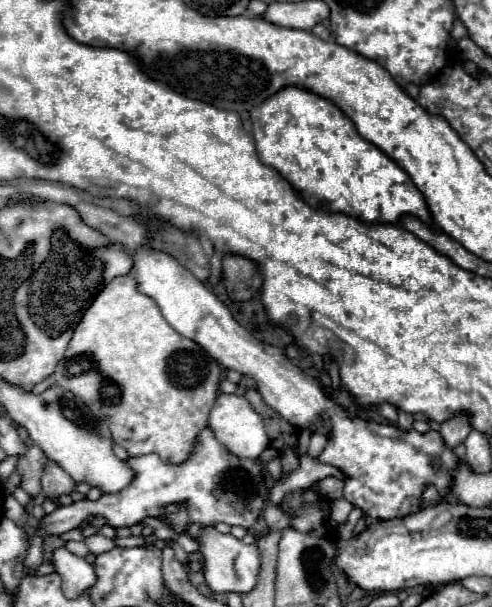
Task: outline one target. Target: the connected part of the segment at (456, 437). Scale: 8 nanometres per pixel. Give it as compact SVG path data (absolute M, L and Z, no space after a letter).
M460 411L456 413L452 419L444 421L440 427L440 435L446 441L448 447L456 447L458 443L462 443L466 439L466 435L472 431L472 423L470 423L470 415Z

